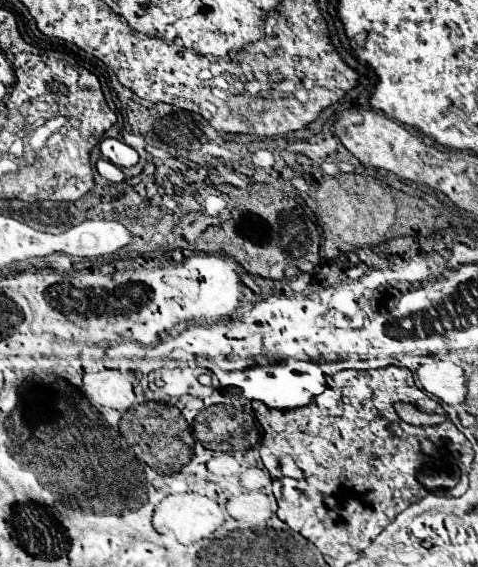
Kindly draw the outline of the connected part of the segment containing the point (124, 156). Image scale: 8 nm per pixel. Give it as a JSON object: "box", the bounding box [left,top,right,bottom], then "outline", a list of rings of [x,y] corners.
{"box":[99,138,139,168],"outline":[[[105,138],[99,146],[101,146],[103,156],[109,158],[115,166],[129,168],[129,166],[135,166],[139,162],[139,154],[131,146],[127,146],[125,142],[121,142],[121,140]]]}

